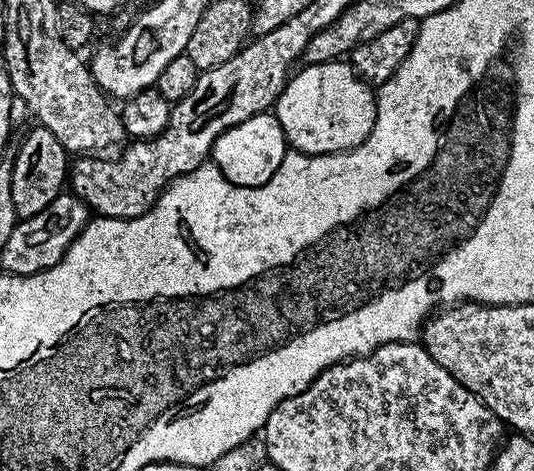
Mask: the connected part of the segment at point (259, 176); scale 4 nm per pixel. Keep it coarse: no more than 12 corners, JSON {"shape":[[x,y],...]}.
{"shape":[[274,113],[223,130],[210,161],[235,186],[264,186],[287,153]]}

